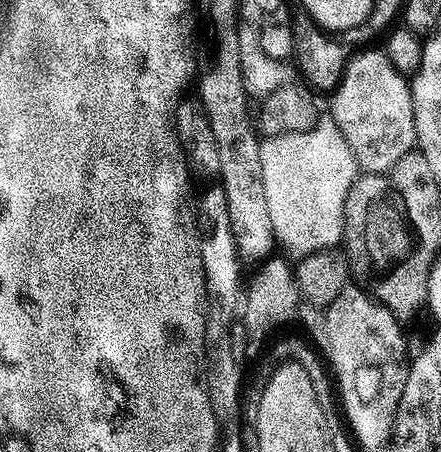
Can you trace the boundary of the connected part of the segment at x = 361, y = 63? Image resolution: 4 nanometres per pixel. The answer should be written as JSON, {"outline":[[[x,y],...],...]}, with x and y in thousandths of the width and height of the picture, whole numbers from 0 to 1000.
{"outline":[[[846,111],[812,113],[819,117],[803,133],[798,126],[785,139],[778,173],[751,212],[755,219],[751,259],[794,323],[796,341],[810,354],[812,374],[837,385],[871,385],[898,367],[905,350],[914,350],[914,341],[939,334],[946,316],[941,252],[937,250],[937,199],[930,179],[912,168],[905,155],[896,155],[896,146],[887,146],[871,113],[837,113]]]}

